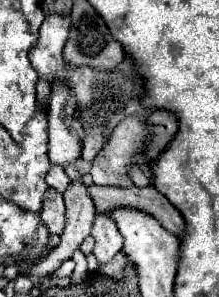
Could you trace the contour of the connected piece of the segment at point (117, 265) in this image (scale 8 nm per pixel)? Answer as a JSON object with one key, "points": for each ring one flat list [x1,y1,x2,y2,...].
{"points":[[117,253,111,263,99,265,95,271,97,271,97,273,103,273,103,275,109,275,109,277,115,277,115,279,121,279,121,271,123,271,125,263,127,263,125,255,123,255,123,253]]}

